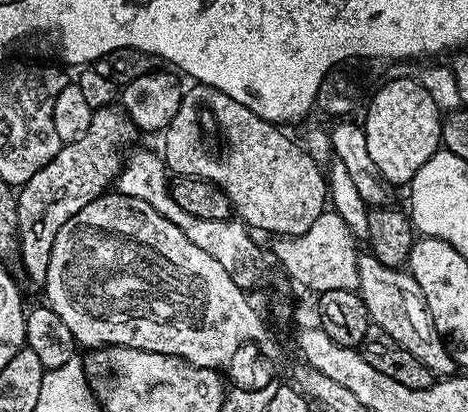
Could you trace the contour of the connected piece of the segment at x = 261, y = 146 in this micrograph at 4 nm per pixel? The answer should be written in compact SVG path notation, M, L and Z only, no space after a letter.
M193 85L190 91L188 88L184 92L181 102L185 107L197 107L197 103L208 103L208 110L210 107L217 107L217 114L213 119L225 134L225 152L222 155L208 155L201 148L202 120L193 123L193 115L181 115L181 119L173 119L163 132L166 168L177 177L194 176L216 183L233 203L240 222L248 228L263 229L273 237L292 237L307 233L307 229L311 229L311 225L315 225L317 218L327 210L327 175L322 164L316 163L300 142L292 143L281 132L284 130L278 124L269 123L263 117L251 113L251 109L247 109L247 105L239 105L239 101L229 103L230 99L232 98L227 97L227 93L204 85Z

